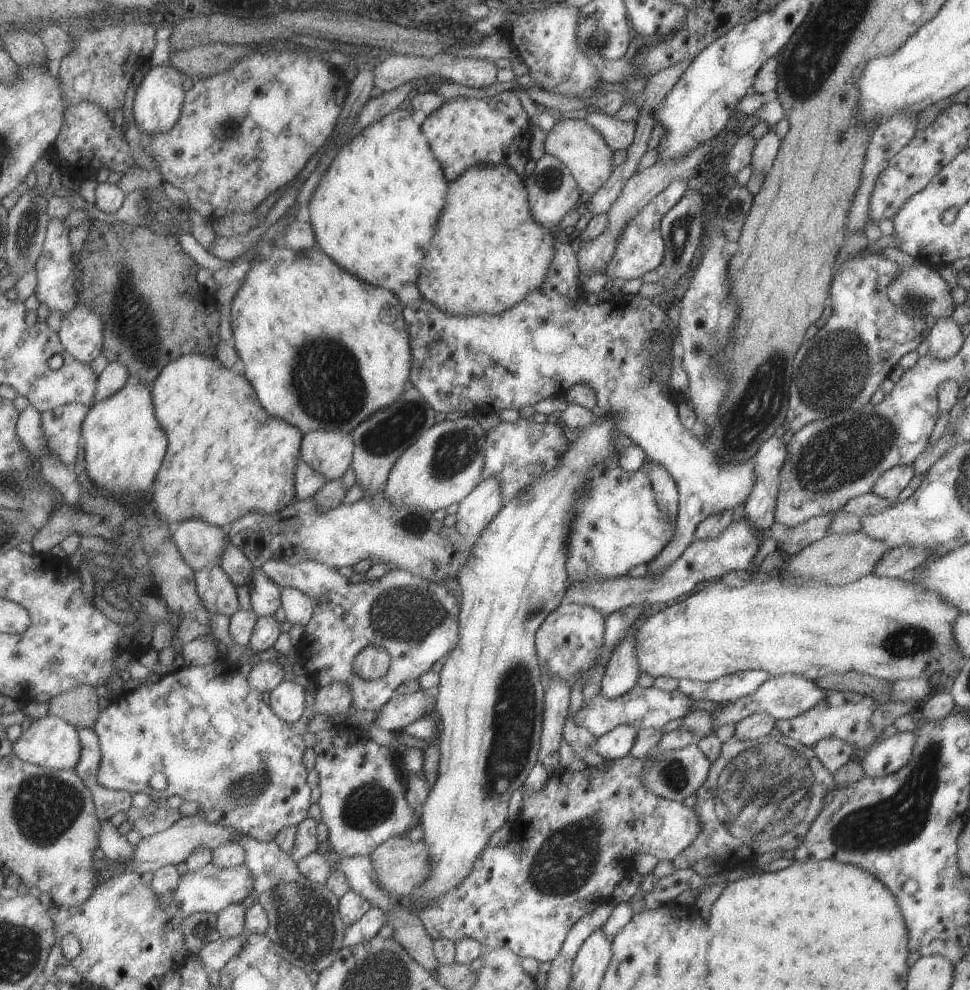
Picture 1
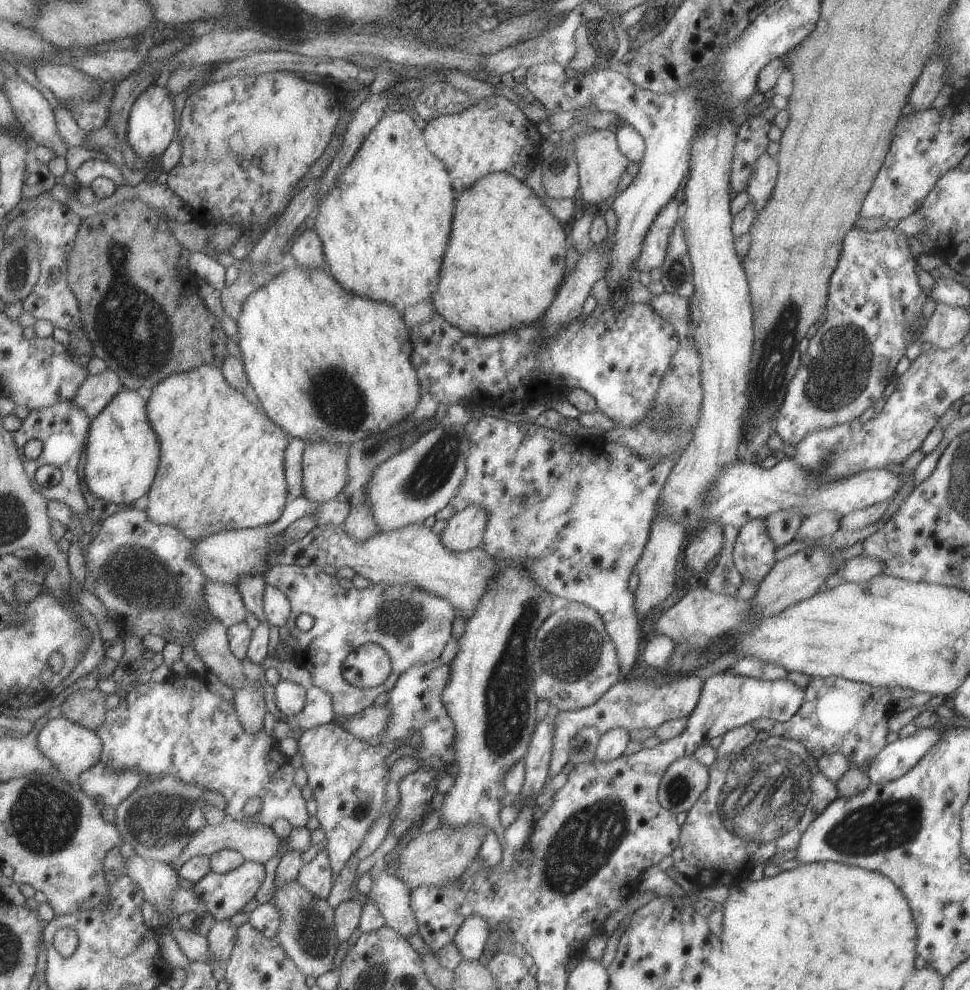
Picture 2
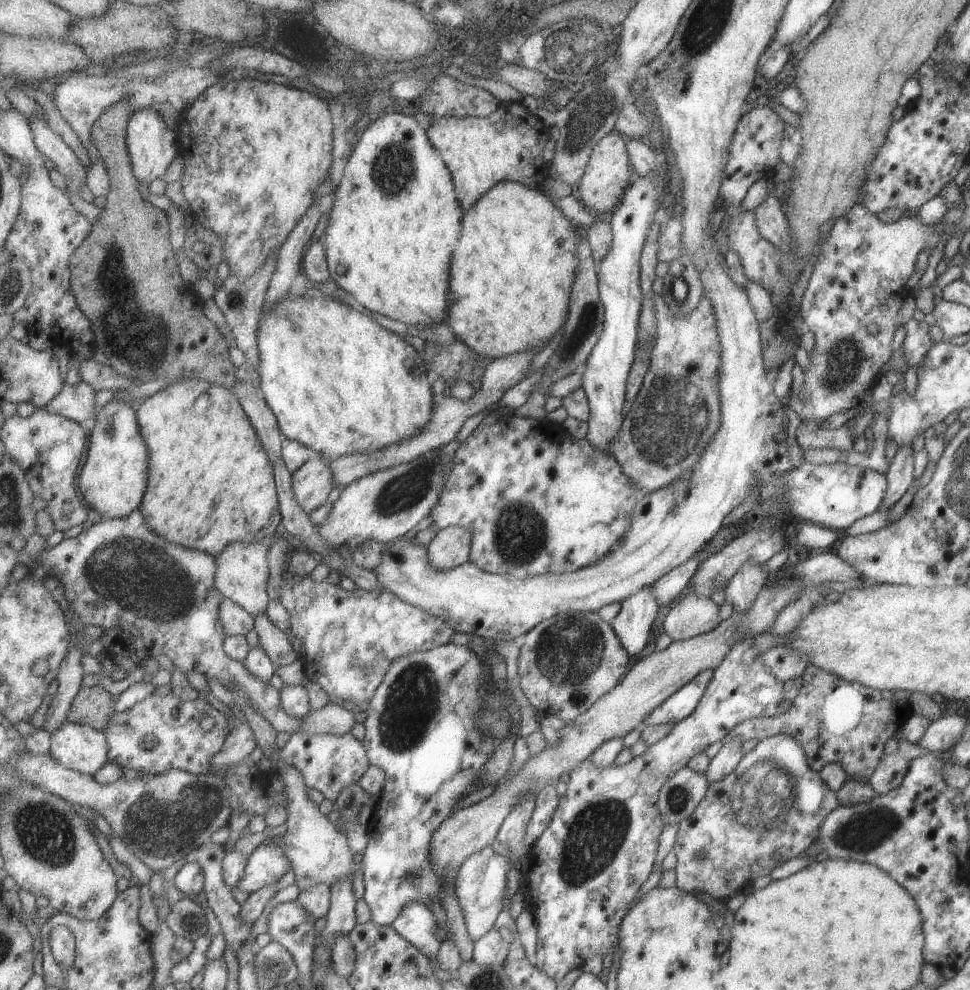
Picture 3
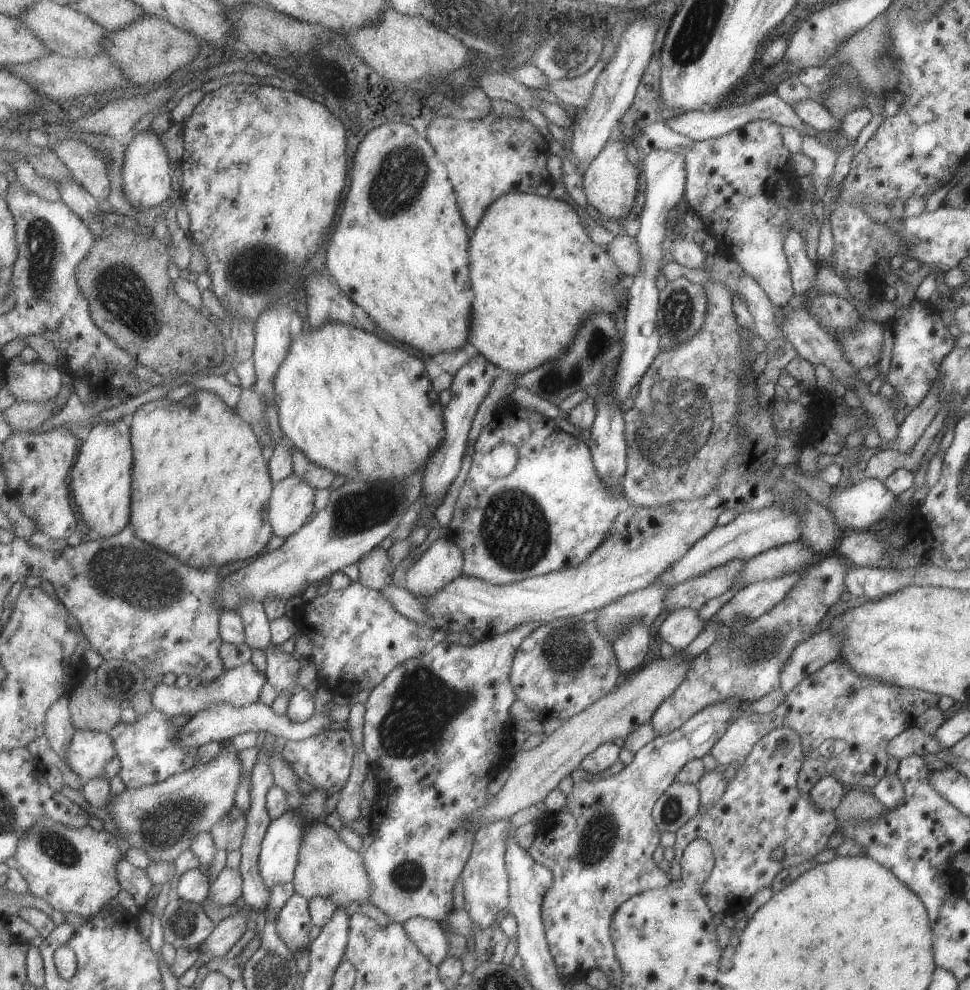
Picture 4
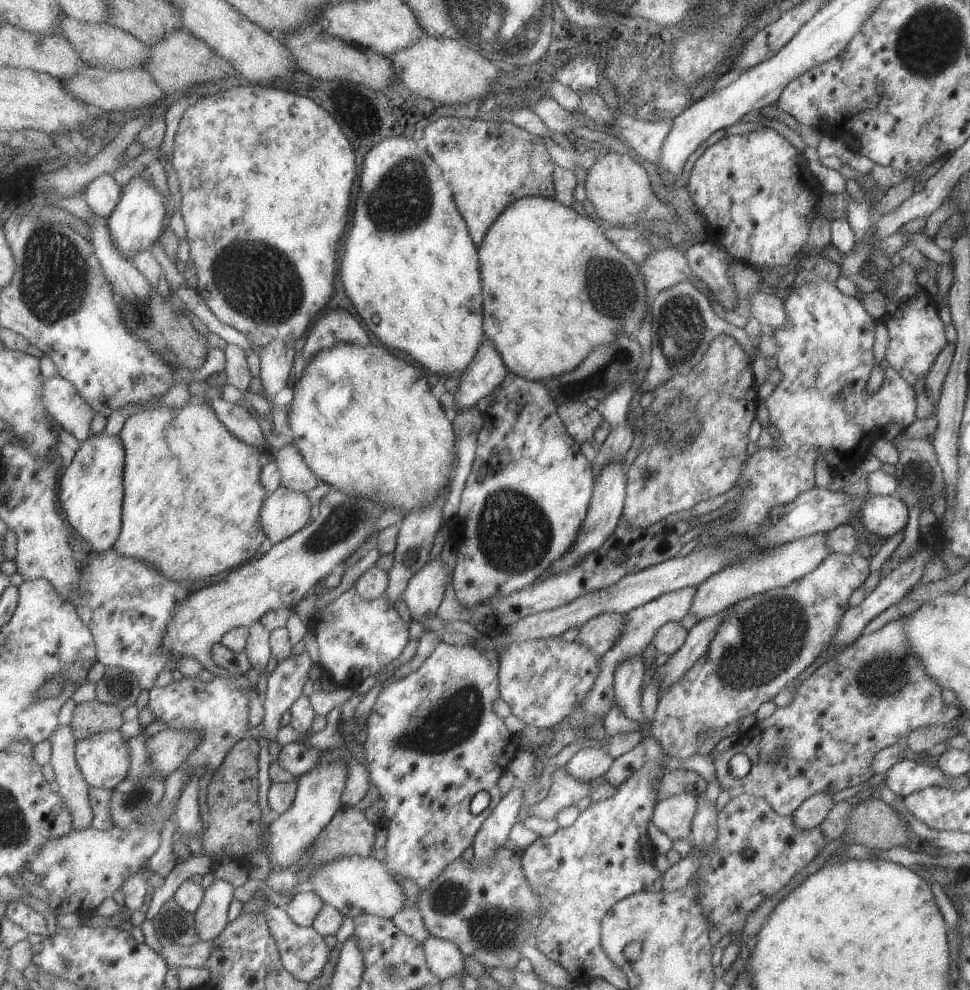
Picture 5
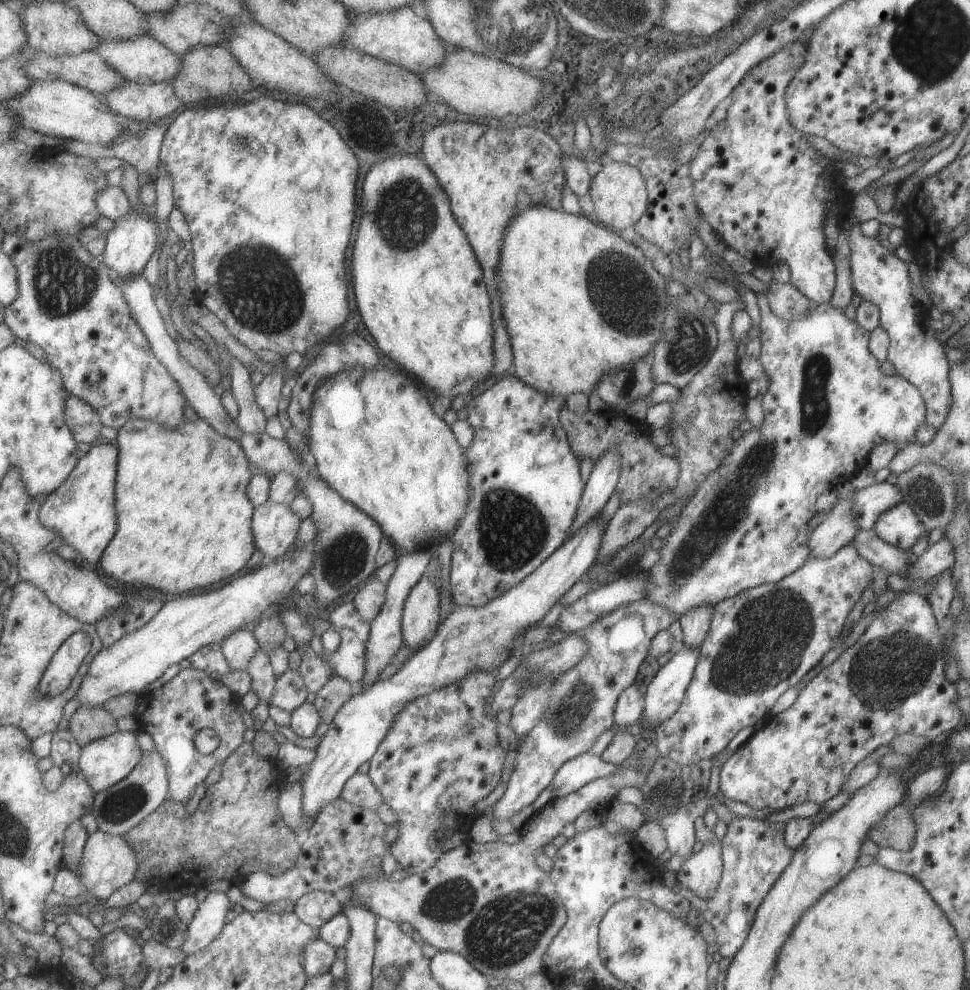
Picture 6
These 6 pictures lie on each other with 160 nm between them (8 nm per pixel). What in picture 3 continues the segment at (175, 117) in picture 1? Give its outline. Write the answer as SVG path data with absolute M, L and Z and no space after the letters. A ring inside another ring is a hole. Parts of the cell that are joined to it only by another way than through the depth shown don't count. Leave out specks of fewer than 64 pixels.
M157 107L153 109L143 109L131 116L128 126L127 146L132 160L132 169L136 179L146 183L147 186L153 180L163 178L171 166L171 162L177 156L177 136L175 130L169 130L165 120L156 112Z

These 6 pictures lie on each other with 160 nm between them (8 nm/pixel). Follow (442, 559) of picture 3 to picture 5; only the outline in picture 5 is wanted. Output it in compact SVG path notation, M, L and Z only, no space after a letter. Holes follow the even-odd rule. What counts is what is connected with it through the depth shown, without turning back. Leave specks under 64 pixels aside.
M438 558L431 560L411 578L404 601L413 620L423 624L435 617L453 576L454 572L449 574Z

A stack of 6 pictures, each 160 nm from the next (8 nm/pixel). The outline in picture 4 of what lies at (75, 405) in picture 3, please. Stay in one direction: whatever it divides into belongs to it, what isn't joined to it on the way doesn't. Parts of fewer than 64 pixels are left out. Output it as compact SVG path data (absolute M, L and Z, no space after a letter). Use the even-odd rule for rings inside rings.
M55 399L46 403L34 403L29 401L17 401L13 406L3 411L3 418L15 429L37 430L46 427L48 418L57 414L55 412Z

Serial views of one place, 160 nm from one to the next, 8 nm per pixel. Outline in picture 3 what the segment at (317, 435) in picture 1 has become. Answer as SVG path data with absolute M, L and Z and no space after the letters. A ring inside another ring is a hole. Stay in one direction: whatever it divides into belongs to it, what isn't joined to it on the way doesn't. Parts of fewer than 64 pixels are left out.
M325 454L315 455L293 475L294 498L304 512L311 514L325 504L334 488L333 471Z

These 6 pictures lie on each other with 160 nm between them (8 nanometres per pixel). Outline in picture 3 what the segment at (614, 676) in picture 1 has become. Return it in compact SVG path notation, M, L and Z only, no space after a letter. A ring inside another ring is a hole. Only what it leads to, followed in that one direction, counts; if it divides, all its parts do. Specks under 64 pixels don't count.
M513 414L507 419L482 422L459 445L454 457L456 460L454 471L448 478L446 489L442 490L438 503L430 512L430 517L439 529L453 525L465 527L473 535L470 562L487 572L503 575L510 579L524 579L545 573L565 573L582 566L589 566L598 558L604 557L604 554L607 554L623 538L629 526L633 505L640 497L639 491L630 484L629 479L623 474L621 467L611 454L596 451L587 442L587 439L575 439L559 423L551 423L547 419L537 421Z

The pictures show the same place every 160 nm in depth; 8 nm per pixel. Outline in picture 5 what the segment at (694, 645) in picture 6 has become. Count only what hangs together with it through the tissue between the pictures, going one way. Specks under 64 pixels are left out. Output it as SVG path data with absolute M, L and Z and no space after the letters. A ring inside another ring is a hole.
M815 533L811 536L776 546L755 561L739 562L739 564L731 567L723 567L720 571L709 575L703 582L694 587L695 592L693 593L688 613L696 616L698 621L702 621L707 617L720 613L723 609L731 607L741 599L746 599L775 587L785 586L817 568L829 553L826 534Z

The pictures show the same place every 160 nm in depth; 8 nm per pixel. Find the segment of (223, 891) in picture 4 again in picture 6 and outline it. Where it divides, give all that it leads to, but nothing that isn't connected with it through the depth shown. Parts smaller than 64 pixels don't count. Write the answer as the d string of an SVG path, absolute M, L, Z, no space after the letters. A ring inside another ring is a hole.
M210 892L200 904L181 949L187 956L207 948L225 928L227 912L233 903L225 892Z

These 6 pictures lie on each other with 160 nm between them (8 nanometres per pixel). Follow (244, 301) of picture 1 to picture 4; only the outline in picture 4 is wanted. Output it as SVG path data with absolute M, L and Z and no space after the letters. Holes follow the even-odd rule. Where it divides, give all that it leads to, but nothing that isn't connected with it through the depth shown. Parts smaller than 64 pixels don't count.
M328 322L320 329L310 327L308 332L301 330L273 382L275 404L278 409L282 431L292 440L297 448L300 448L307 455L309 460L312 460L319 466L332 470L336 475L341 474L341 476L345 476L347 478L346 482L399 481L403 483L418 471L427 470L428 462L436 450L444 444L446 437L445 406L441 405L441 400L439 400L440 391L433 388L424 362L421 358L413 356L411 352L407 352L405 348L397 348L397 346L381 340L375 334L363 331L362 328L356 329L348 324Z

